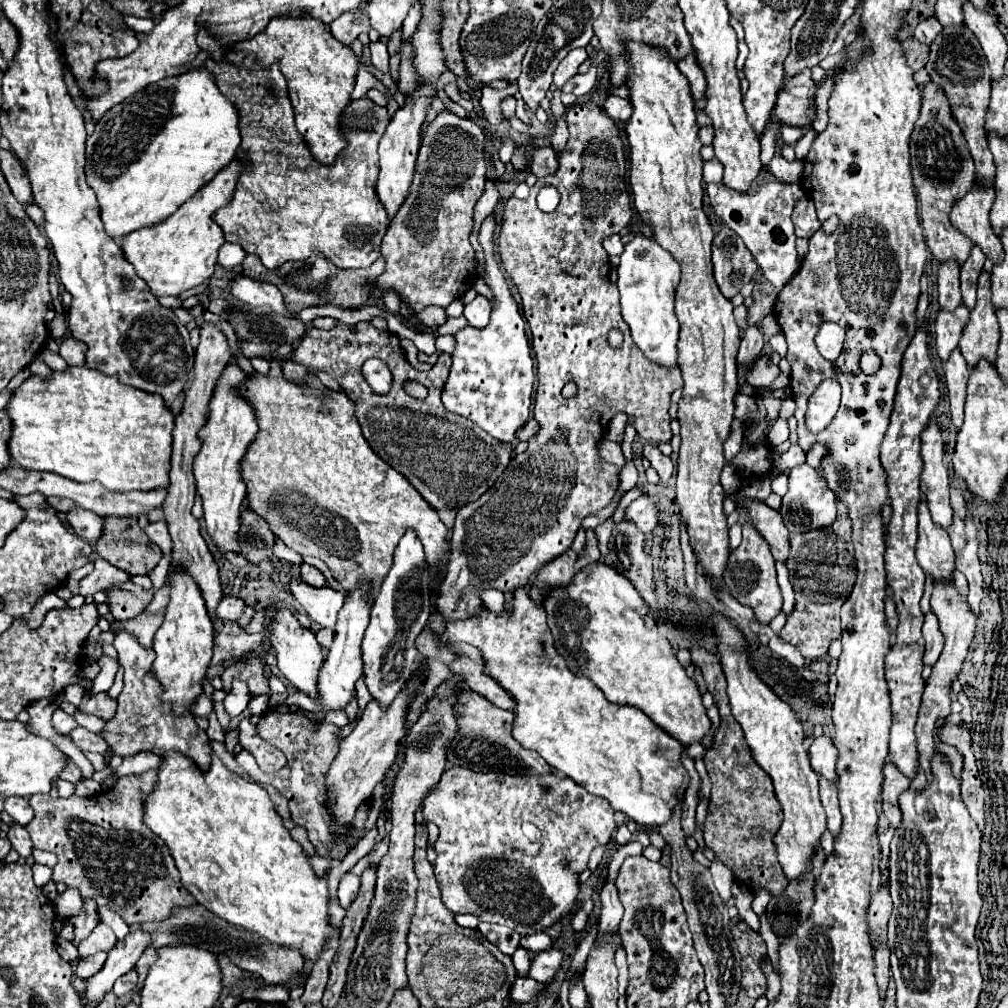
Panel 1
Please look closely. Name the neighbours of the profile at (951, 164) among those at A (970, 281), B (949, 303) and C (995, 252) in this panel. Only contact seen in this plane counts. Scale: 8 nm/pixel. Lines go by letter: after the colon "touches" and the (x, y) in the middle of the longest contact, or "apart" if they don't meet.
A: touches (968, 257)
B: touches (951, 259)
C: touches (950, 213)

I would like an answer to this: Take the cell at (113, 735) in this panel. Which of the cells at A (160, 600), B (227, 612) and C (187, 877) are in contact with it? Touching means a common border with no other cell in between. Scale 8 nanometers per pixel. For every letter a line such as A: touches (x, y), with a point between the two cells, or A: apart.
A: touches (135, 638)
B: apart
C: touches (189, 758)

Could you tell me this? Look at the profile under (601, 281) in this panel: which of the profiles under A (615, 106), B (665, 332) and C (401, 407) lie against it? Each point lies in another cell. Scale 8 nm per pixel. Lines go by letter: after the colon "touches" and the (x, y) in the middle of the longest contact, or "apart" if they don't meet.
A: touches (606, 112)
B: touches (632, 337)
C: touches (481, 494)

